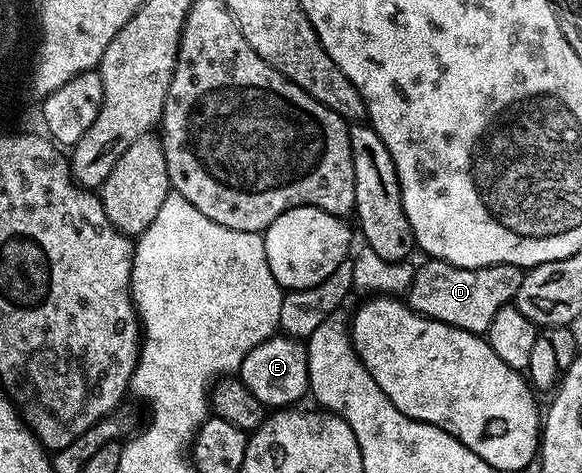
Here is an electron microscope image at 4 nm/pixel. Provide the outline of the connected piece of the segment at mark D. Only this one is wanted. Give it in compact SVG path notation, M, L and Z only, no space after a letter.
M433 258L425 262L427 264L417 265L414 280L410 283L410 307L429 320L439 320L479 334L488 330L492 318L496 318L496 310L513 301L524 275L523 269L511 264L461 268Z

